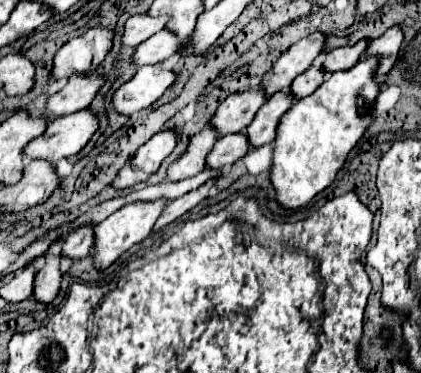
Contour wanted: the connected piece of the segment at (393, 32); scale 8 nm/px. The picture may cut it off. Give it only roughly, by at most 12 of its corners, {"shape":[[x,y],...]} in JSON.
{"shape":[[395,25],[369,43],[365,55],[379,55],[377,77],[395,65],[403,41]]}

